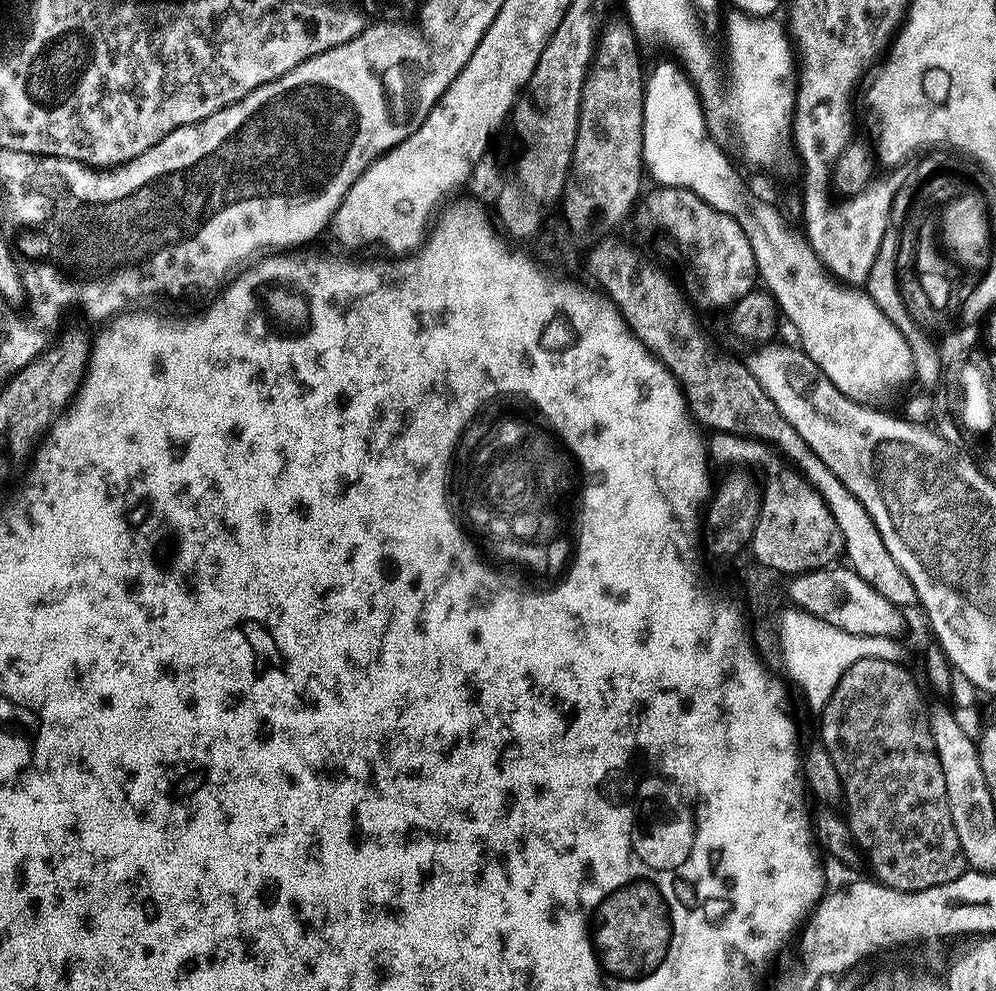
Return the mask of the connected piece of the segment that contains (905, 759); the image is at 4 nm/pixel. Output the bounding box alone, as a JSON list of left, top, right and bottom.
[822,657,966,892]

